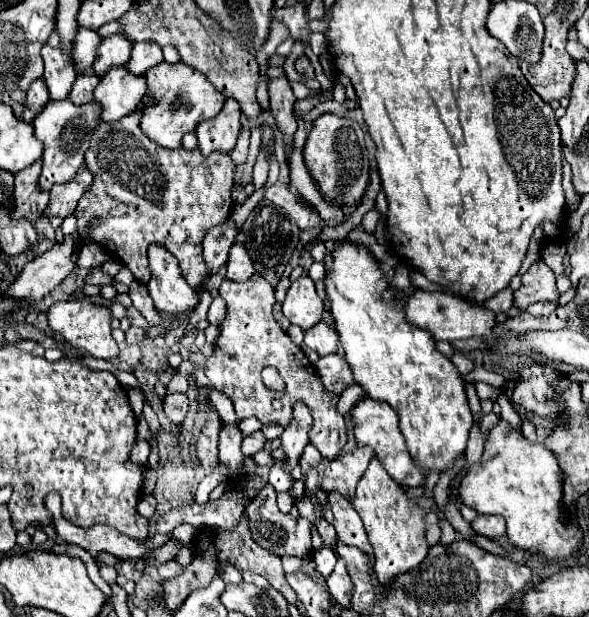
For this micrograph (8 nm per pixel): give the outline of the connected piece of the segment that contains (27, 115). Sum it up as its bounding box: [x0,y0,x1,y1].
[21,79,49,123]

